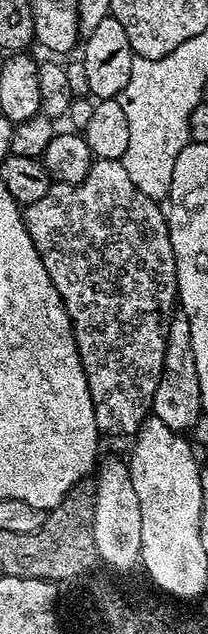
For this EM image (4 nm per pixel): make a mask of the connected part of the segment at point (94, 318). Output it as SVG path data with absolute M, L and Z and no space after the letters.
M96 159L91 165L85 182L80 184L52 183L45 198L26 205L22 209L22 214L25 226L29 230L29 238L33 238L33 246L37 246L37 254L41 258L41 262L45 262L45 270L49 270L49 278L53 282L53 286L57 286L57 294L61 294L61 302L71 319L81 366L85 370L89 394L95 403L95 417L100 433L104 437L134 437L151 412L151 403L157 394L157 382L161 378L165 362L165 342L169 334L169 322L177 308L177 266L173 258L173 242L169 238L164 209L133 186L122 160Z

